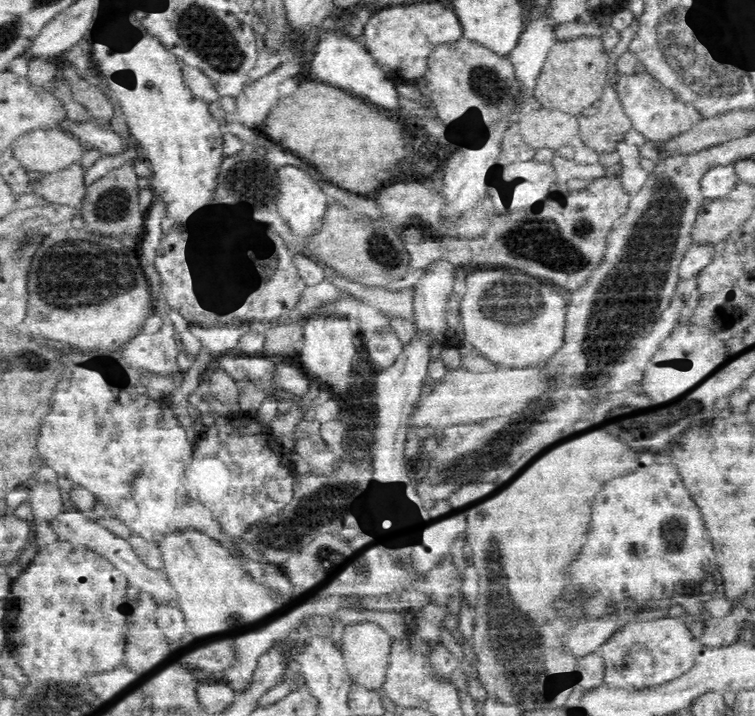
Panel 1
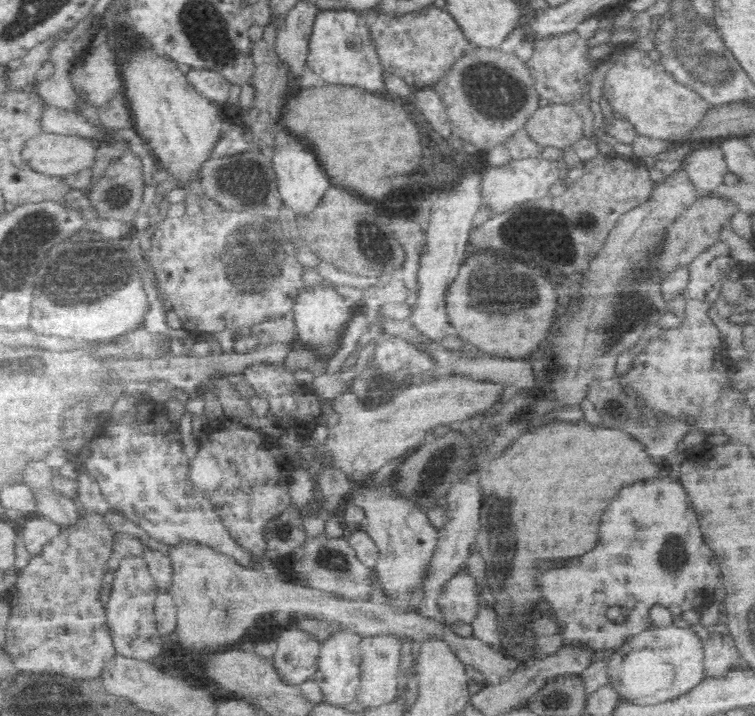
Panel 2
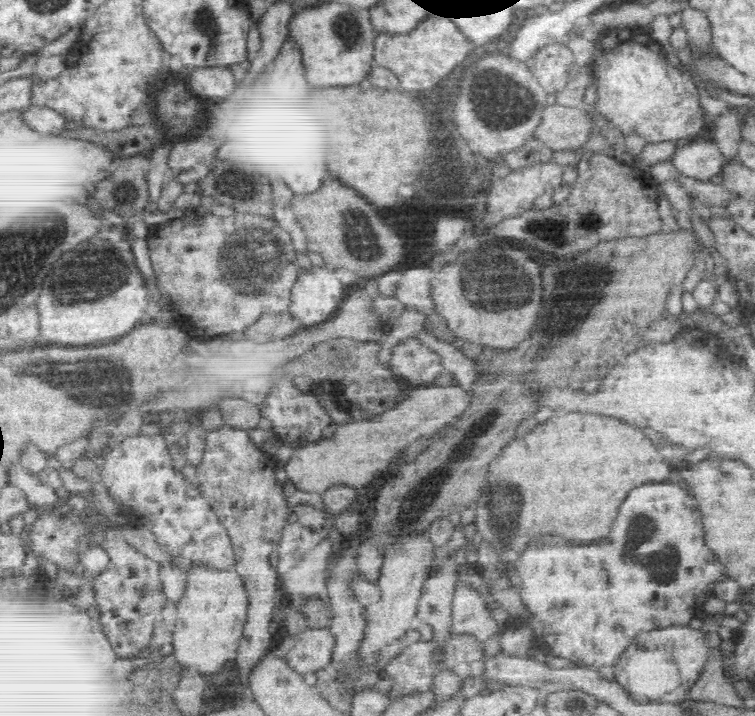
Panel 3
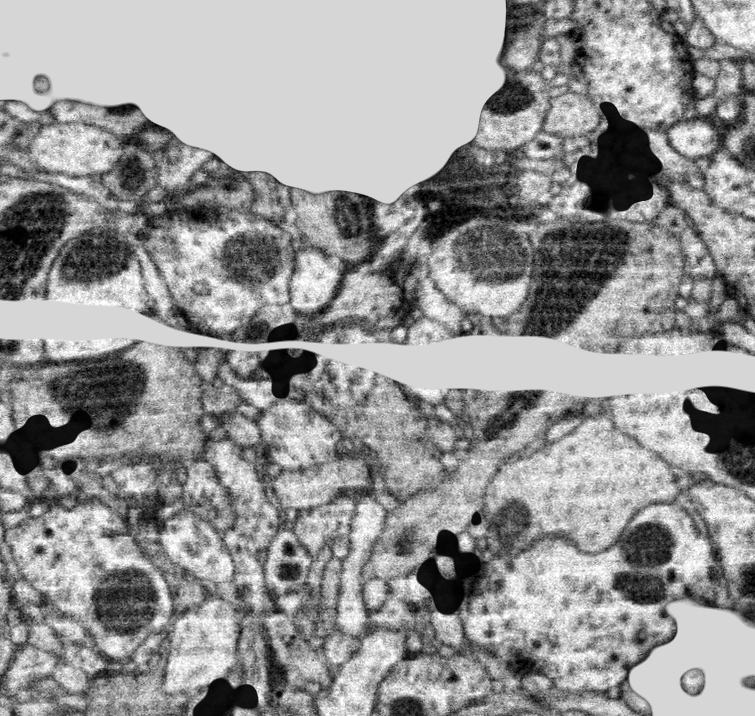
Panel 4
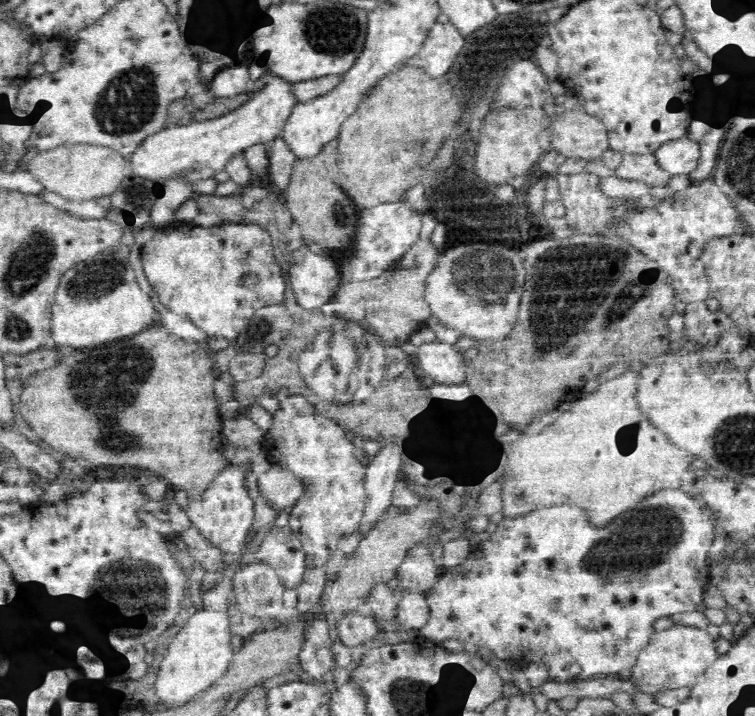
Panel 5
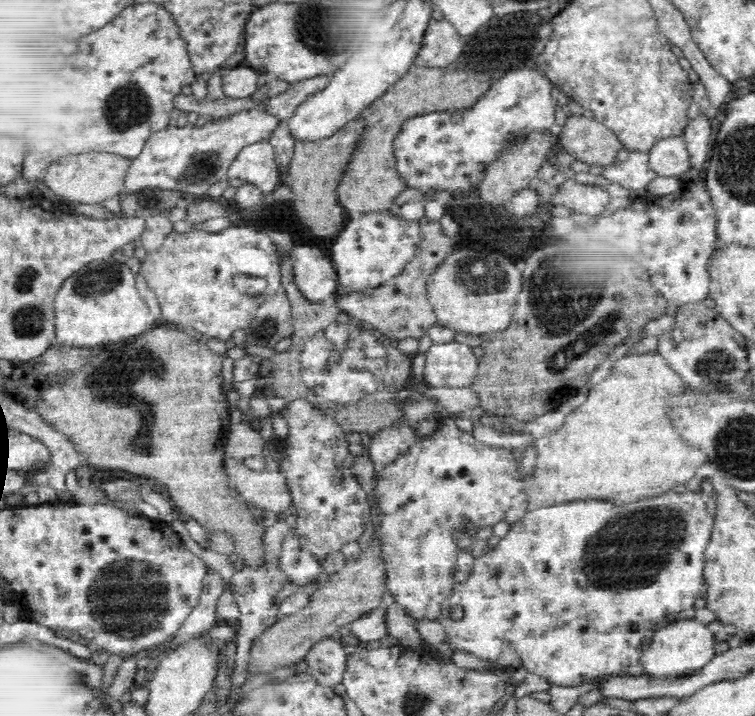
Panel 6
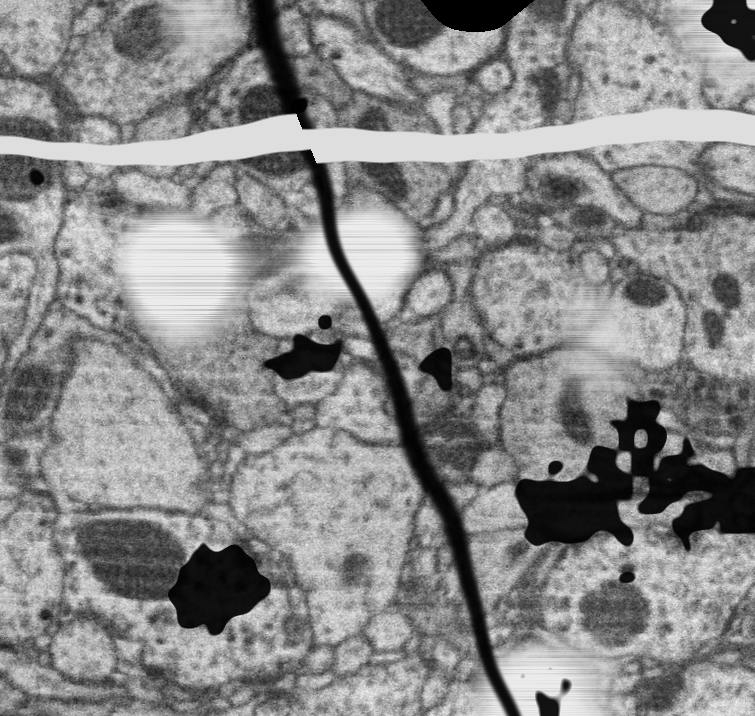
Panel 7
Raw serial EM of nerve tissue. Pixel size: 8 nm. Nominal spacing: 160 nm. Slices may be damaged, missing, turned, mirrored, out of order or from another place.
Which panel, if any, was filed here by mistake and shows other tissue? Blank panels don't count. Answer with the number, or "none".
none

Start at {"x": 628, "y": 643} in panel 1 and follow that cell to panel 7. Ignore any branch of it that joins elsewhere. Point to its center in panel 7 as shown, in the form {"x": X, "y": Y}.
{"x": 81, "y": 649}

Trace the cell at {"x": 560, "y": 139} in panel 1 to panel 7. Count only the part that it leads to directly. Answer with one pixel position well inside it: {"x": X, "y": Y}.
{"x": 160, "y": 134}

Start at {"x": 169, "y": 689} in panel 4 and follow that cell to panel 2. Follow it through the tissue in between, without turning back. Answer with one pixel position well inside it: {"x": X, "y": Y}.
{"x": 217, "y": 600}

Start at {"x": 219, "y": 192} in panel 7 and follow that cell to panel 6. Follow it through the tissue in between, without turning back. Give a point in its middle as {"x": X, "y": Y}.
{"x": 588, "y": 199}

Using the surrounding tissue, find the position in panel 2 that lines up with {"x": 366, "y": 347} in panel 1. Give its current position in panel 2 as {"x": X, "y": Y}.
{"x": 363, "y": 341}

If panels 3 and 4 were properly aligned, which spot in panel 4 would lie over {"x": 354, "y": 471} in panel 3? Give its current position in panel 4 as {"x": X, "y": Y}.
{"x": 353, "y": 486}

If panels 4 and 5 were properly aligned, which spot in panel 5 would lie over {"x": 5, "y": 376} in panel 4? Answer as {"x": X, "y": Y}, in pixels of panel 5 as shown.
{"x": 6, "y": 361}

